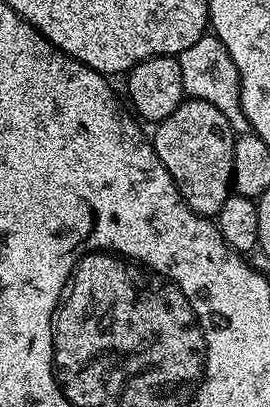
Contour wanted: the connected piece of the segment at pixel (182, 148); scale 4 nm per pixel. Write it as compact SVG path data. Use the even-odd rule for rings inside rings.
M187 97L169 117L158 123L154 131L157 157L161 157L161 165L169 169L169 177L173 177L189 209L204 217L218 215L221 205L233 191L231 174L237 138L237 132L225 115L208 101Z

